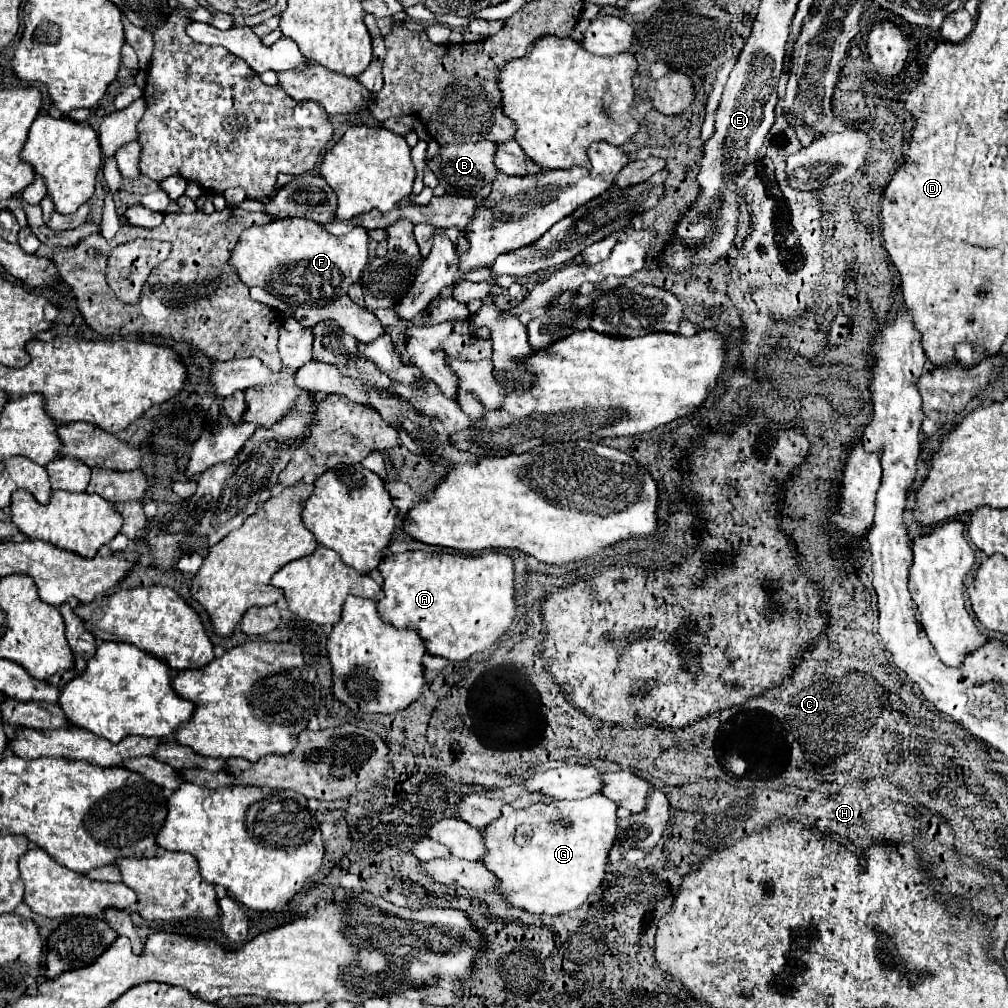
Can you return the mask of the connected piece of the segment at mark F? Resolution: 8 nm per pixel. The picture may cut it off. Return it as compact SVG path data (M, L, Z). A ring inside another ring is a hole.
M288 217L246 229L232 251L230 265L236 267L248 287L258 285L290 305L326 307L348 295L348 289L358 283L368 263L368 241L364 227L354 227L346 237L336 237L314 221Z

